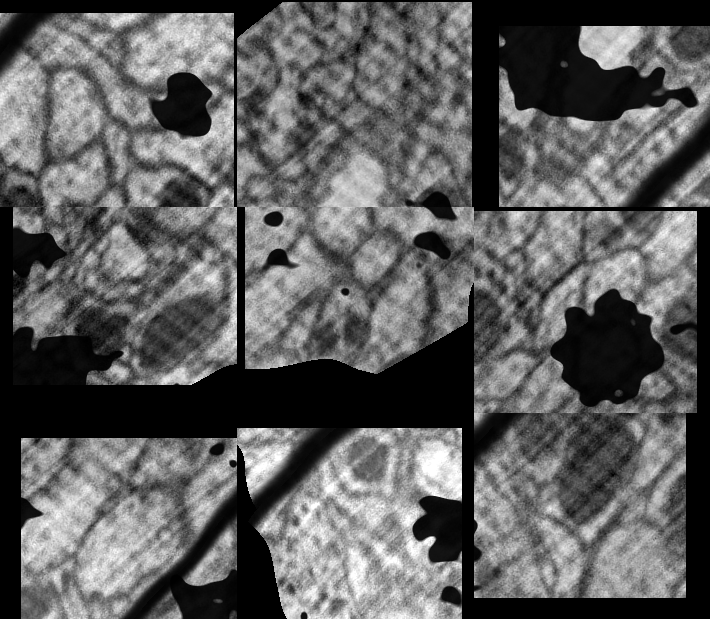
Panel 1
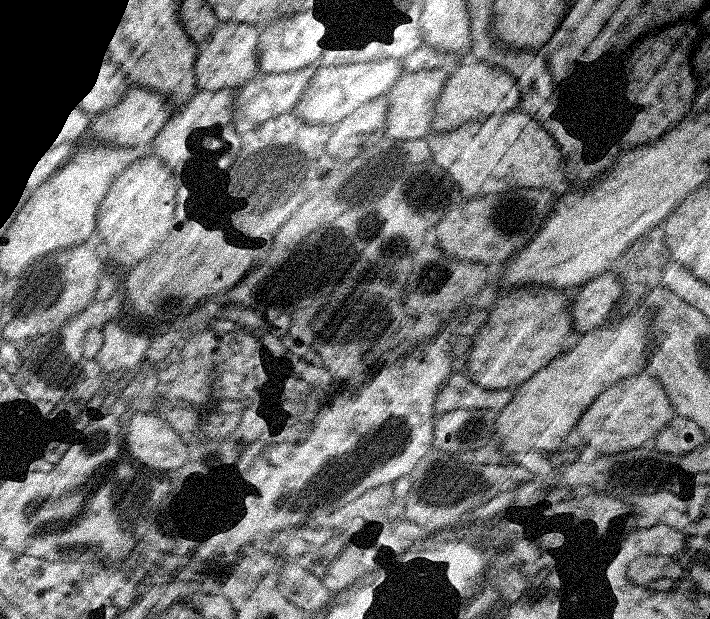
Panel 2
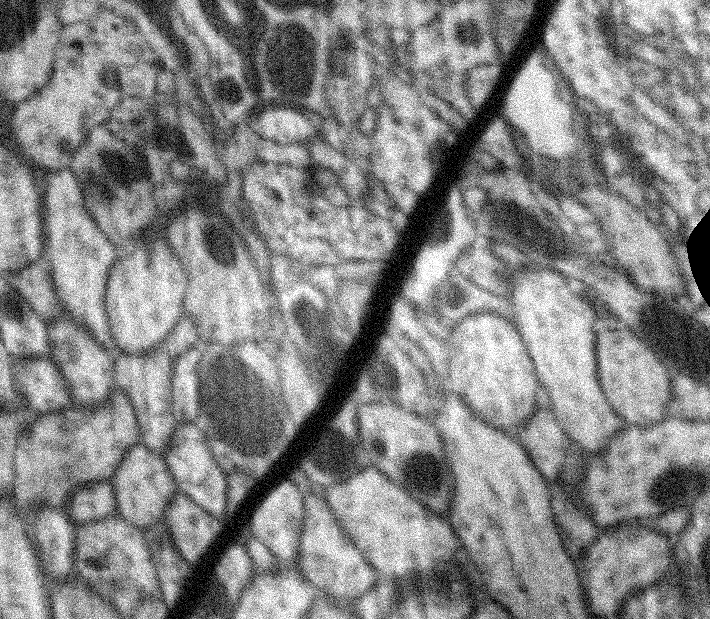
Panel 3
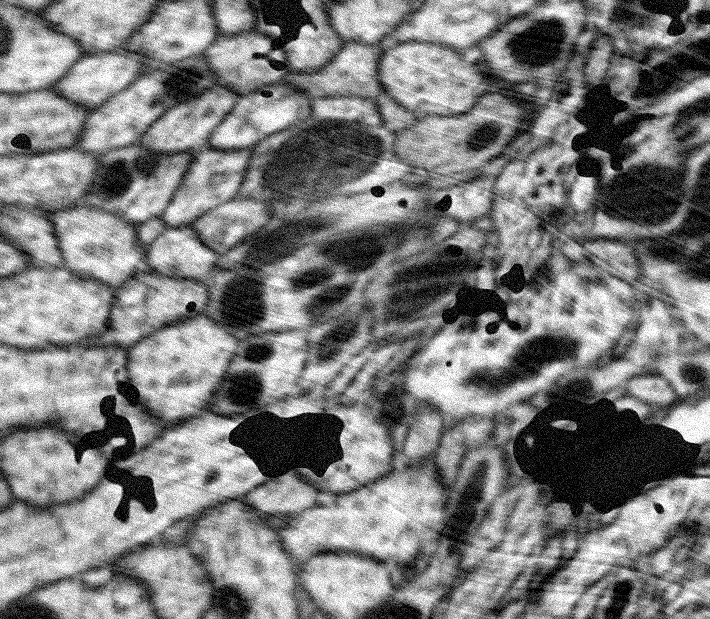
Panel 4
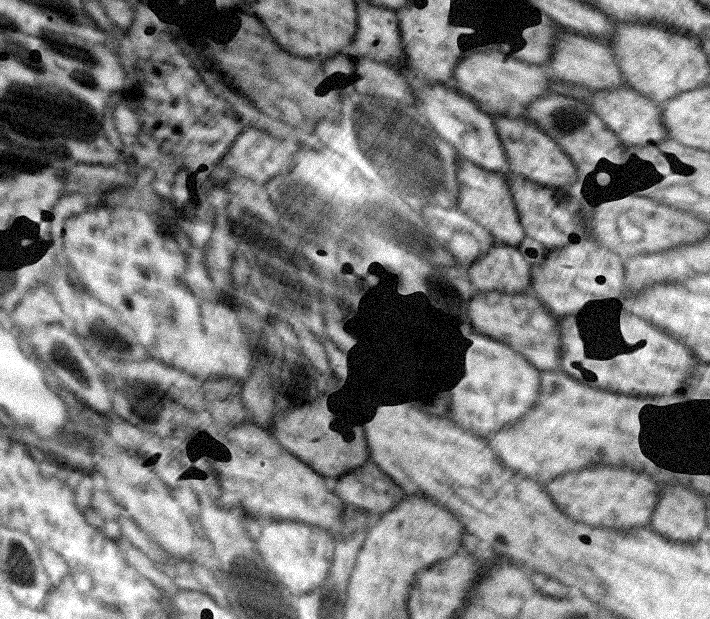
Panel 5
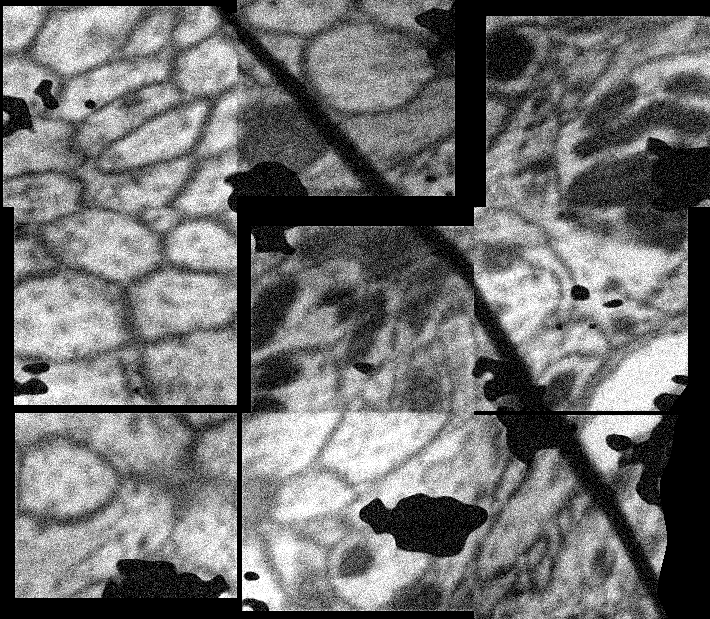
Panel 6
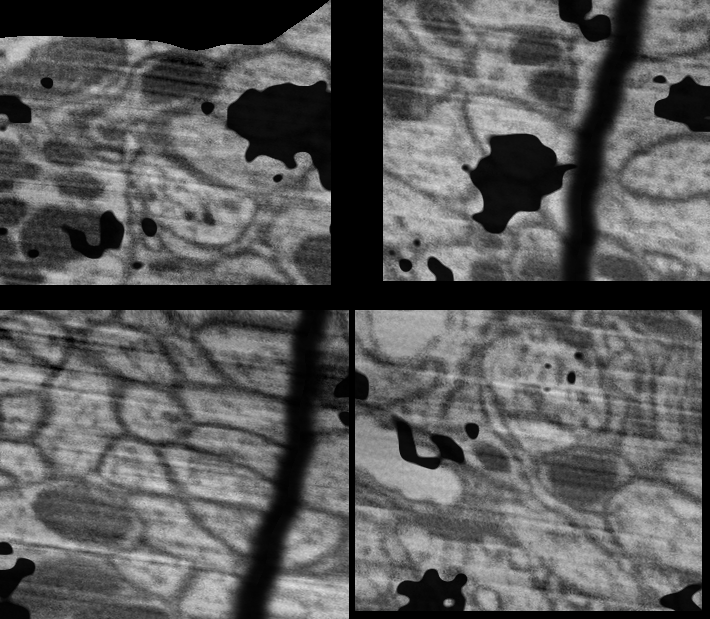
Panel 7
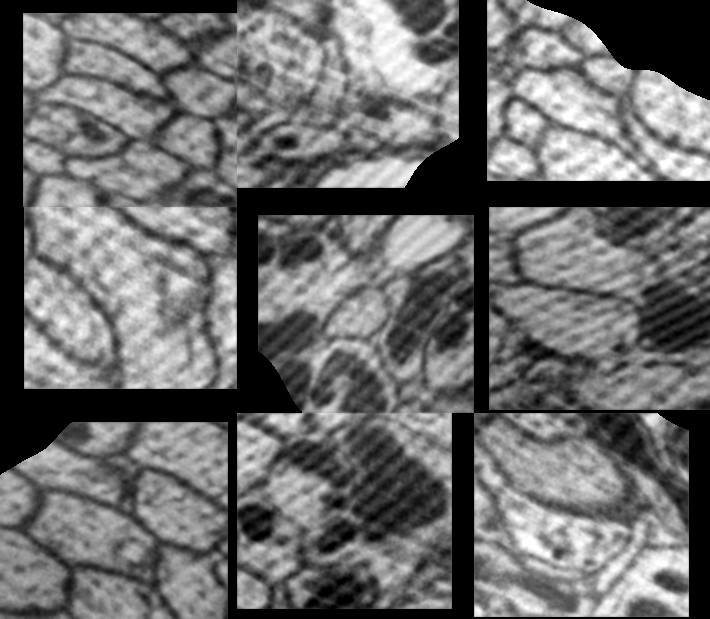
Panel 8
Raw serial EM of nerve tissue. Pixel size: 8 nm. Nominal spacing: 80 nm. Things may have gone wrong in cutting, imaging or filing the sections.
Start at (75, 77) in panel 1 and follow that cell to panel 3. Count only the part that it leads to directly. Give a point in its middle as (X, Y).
(329, 558)

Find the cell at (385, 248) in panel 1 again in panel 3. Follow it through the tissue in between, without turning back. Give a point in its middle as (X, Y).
(41, 383)

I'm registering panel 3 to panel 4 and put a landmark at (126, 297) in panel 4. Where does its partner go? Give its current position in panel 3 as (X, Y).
(325, 570)

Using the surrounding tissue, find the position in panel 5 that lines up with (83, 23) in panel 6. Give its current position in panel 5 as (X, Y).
(654, 44)

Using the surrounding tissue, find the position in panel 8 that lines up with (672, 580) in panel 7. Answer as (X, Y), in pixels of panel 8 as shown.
(543, 359)

